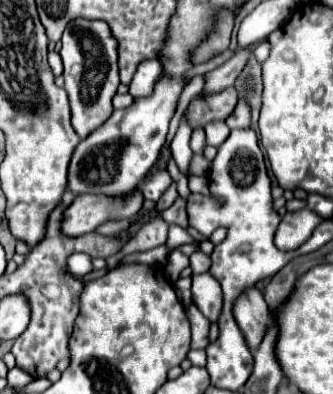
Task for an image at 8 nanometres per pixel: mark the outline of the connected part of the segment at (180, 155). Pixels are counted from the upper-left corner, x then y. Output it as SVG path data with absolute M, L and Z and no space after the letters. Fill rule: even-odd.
M185 113L181 117L181 123L179 123L179 129L171 141L171 151L173 151L173 157L181 169L181 173L187 175L187 167L189 167L189 161L193 157L193 151L189 147L189 139L191 139L191 127L189 123L185 121Z

